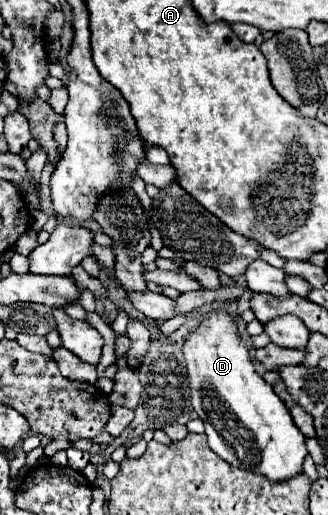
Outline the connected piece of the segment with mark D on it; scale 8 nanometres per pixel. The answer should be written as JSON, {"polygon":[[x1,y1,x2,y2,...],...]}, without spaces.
{"polygon":[[211,310,209,314,203,316,201,324,185,336,181,352,187,362,191,404,197,416,205,420,205,434,209,440,209,448,231,466,263,474,273,482,285,482,297,476,301,472,303,458,307,456,305,436,301,436,301,432,293,424,293,418,285,408,283,400,255,372,251,352,239,338,235,318,227,310]]}

